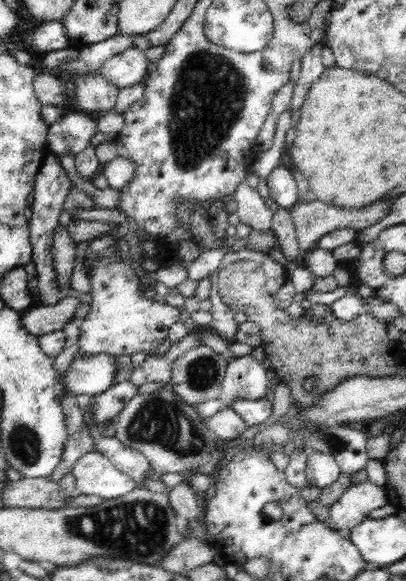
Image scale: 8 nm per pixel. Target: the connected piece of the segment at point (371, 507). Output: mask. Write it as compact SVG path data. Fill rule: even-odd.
M369 480L351 485L330 506L328 519L323 521L328 530L349 537L351 530L368 515L389 503L386 486L378 486Z

